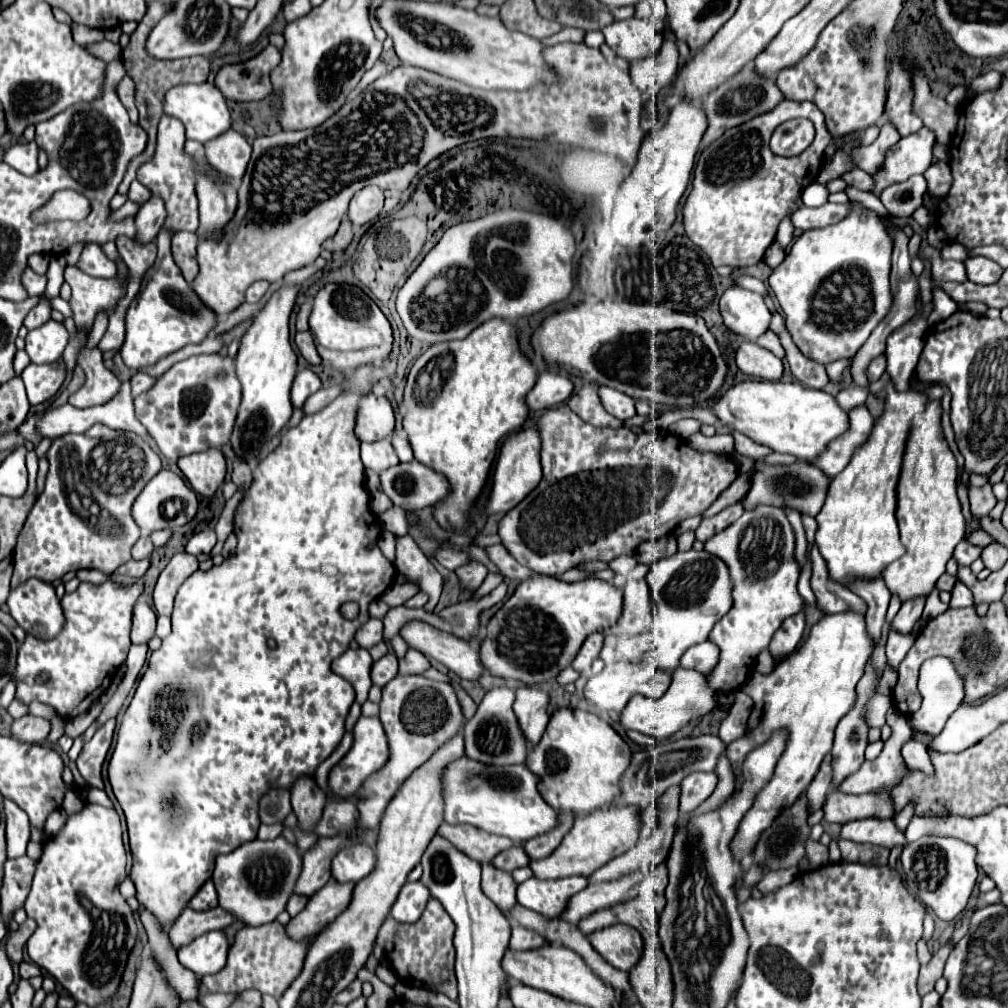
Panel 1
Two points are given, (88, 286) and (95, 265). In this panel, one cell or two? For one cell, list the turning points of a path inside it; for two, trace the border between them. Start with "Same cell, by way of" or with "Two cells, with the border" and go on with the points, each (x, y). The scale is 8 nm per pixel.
Two cells, with the border (77, 266), (83, 272), (89, 273), (90, 276), (95, 278), (114, 278), (117, 275), (117, 273)

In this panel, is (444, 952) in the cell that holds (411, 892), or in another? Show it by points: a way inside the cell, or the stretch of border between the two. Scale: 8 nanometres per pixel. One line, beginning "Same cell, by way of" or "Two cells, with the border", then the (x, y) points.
Two cells, with the border (389, 916), (391, 918), (394, 918), (394, 921), (397, 921), (398, 923), (415, 923), (422, 916), (422, 913), (426, 908), (427, 902), (431, 898)

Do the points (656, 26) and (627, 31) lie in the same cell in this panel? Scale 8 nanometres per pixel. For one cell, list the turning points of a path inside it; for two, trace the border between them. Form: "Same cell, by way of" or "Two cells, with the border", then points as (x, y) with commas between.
Same cell, by way of (643, 35), (628, 38)

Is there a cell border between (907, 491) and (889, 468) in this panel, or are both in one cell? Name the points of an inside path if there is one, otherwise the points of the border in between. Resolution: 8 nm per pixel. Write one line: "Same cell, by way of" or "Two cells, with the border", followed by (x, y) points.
Two cells, with the border (903, 546), (900, 543), (899, 527), (895, 516), (897, 507), (896, 495), (903, 452), (912, 425)

